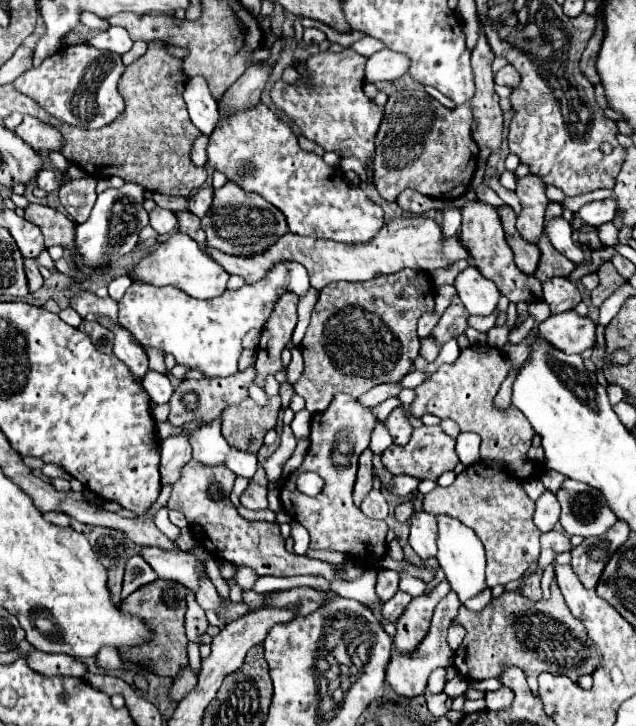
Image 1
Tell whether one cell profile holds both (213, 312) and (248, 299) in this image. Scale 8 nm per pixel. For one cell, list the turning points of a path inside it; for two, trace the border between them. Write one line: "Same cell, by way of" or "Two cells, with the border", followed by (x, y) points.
Same cell, by way of (234, 315)

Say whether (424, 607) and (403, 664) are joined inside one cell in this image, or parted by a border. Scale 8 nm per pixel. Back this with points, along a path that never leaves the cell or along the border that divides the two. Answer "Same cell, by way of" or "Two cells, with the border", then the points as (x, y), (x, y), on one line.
Two cells, with the border (394, 652), (406, 654), (414, 651), (418, 643), (421, 643), (426, 633), (428, 633), (436, 605), (451, 590)

